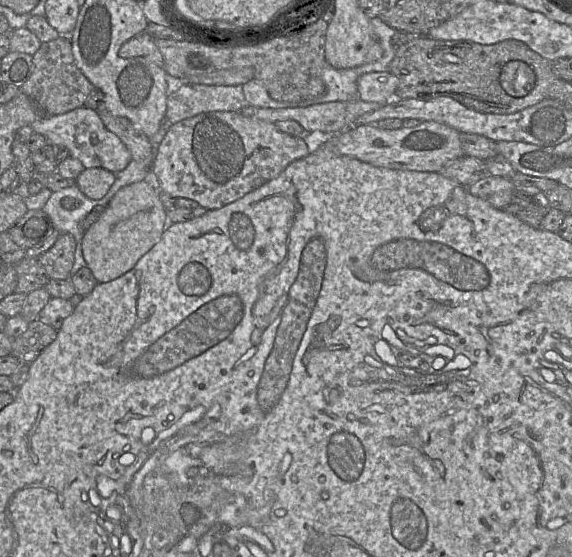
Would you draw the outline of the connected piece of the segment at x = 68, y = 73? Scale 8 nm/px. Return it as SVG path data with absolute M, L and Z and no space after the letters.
M70 36L43 42L32 56L33 72L20 91L33 99L47 115L60 115L82 107L96 88L77 67Z

